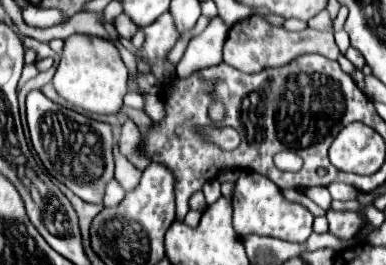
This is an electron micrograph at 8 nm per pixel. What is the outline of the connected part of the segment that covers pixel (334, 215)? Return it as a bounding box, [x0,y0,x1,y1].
[327,212,365,240]

